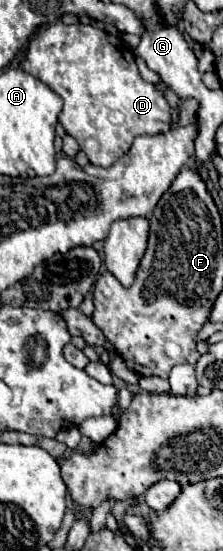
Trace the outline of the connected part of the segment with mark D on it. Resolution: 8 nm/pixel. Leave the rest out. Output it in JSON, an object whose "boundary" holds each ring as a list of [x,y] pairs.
{"boundary":[[[57,22],[37,30],[29,38],[23,68],[25,72],[31,72],[35,78],[43,80],[43,84],[47,84],[53,92],[57,92],[63,98],[63,112],[59,114],[59,122],[65,128],[65,132],[79,142],[81,150],[87,154],[93,166],[101,168],[113,166],[117,158],[129,152],[135,136],[159,134],[165,132],[171,124],[171,106],[165,100],[165,94],[155,84],[145,82],[139,76],[133,52],[127,46],[123,48],[123,42],[119,38],[105,34],[95,26],[85,24],[65,26]]]}

